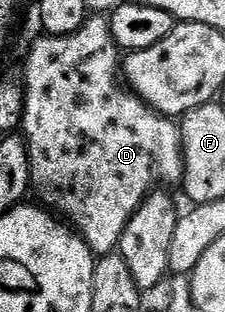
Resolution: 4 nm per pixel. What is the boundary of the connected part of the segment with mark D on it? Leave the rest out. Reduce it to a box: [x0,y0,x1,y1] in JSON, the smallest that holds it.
[21,16,183,255]

